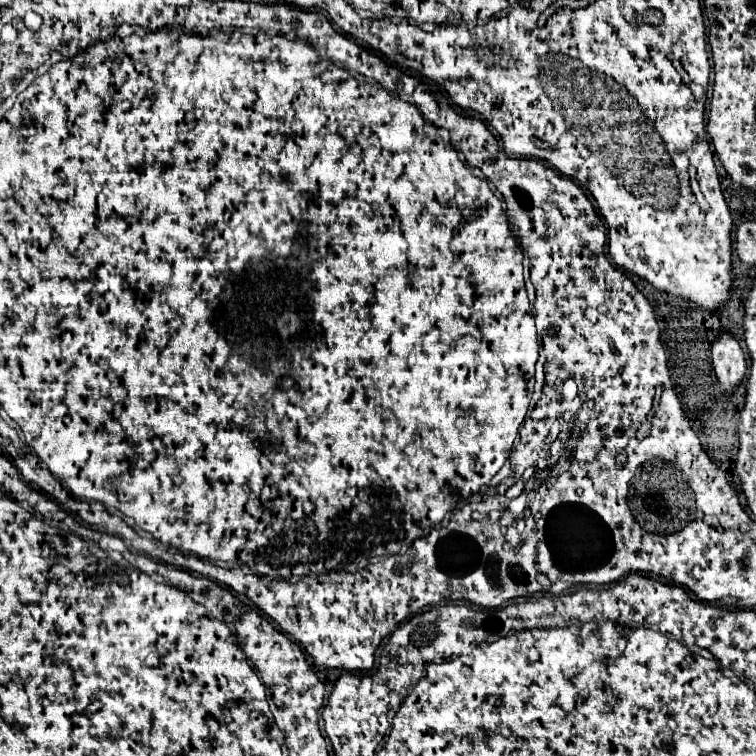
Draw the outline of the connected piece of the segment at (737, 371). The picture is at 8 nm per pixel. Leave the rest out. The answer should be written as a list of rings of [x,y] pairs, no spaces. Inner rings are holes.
[[[722,332],[712,344],[712,364],[724,390],[734,390],[746,374],[746,356],[730,332]]]

